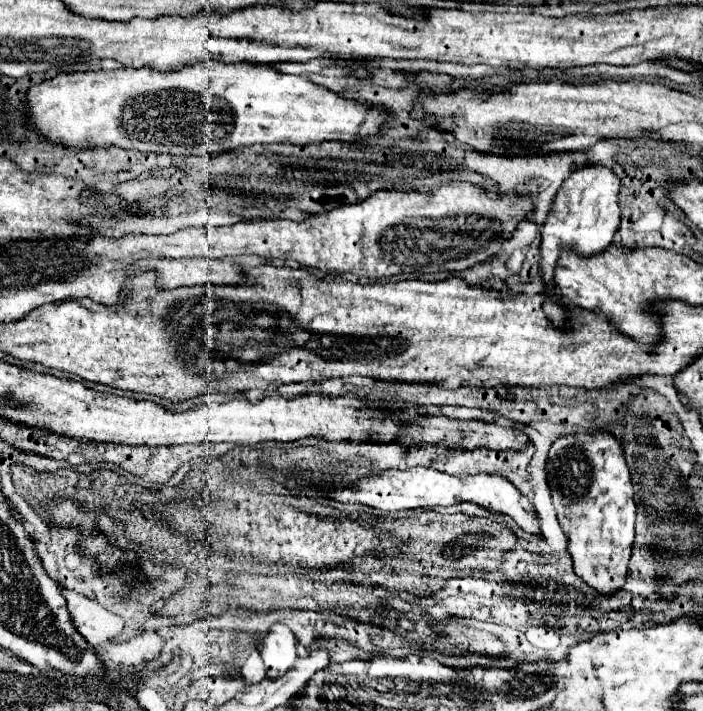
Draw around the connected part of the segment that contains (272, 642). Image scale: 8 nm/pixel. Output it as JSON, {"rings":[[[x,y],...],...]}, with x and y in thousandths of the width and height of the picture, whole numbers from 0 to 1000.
{"rings":[[[391,879],[380,890],[380,896],[374,899],[368,918],[374,924],[380,952],[394,955],[405,947],[403,941],[414,941],[414,935],[420,935],[420,930],[422,930],[422,899],[414,890],[414,885],[408,885],[405,879]]]}

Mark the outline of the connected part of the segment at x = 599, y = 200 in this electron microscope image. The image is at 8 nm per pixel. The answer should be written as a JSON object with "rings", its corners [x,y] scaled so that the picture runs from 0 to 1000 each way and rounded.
{"rings":[[[849,232],[849,235],[824,235],[792,269],[784,297],[778,302],[775,319],[770,325],[770,345],[767,345],[767,381],[775,395],[775,426],[772,437],[787,454],[787,460],[795,468],[809,466],[809,435],[798,423],[798,418],[789,412],[787,384],[792,370],[792,356],[812,353],[824,361],[844,361],[855,353],[861,353],[866,345],[872,345],[872,333],[881,322],[881,288],[878,288],[878,271],[881,271],[881,252],[869,243],[869,238]]]}

